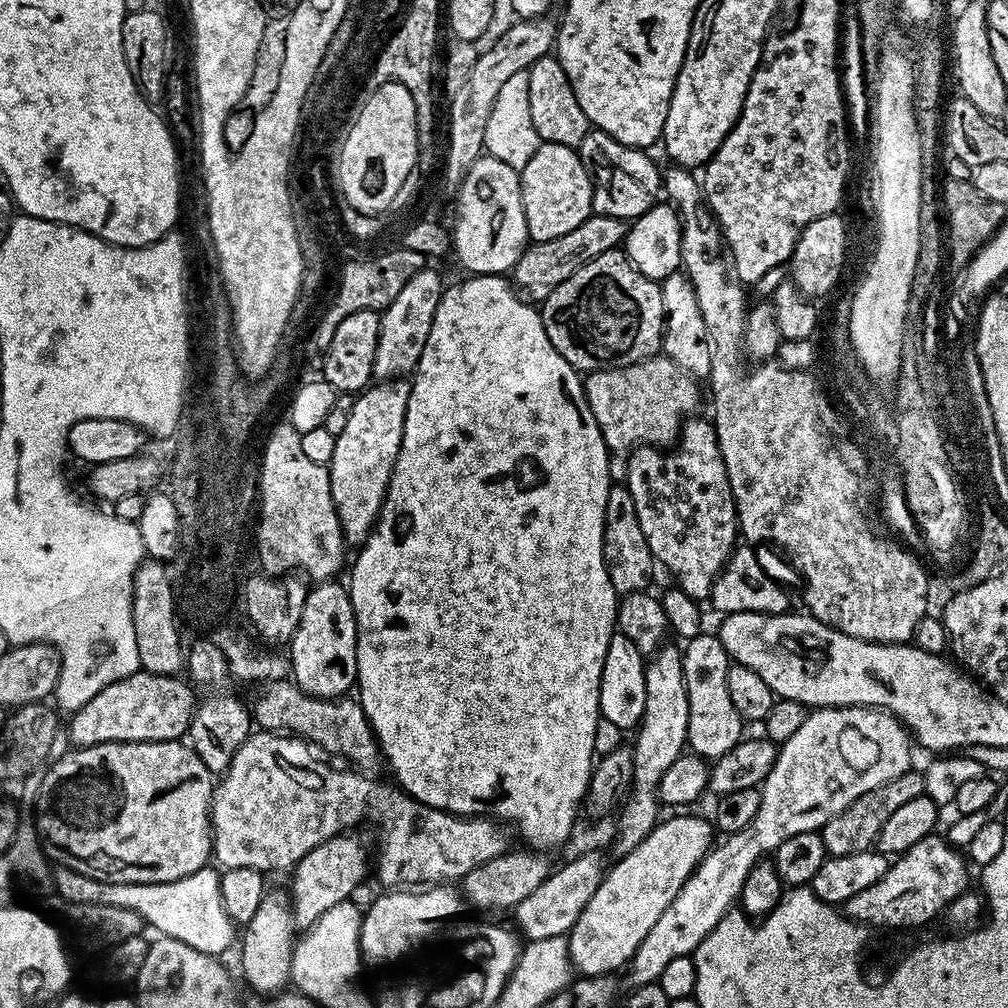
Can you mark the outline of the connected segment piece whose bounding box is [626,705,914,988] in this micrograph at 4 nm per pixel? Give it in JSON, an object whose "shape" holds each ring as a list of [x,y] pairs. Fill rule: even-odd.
{"shape":[[[856,705],[819,708],[807,713],[798,731],[777,749],[775,764],[760,786],[758,812],[754,821],[742,830],[727,833],[721,844],[719,841],[708,849],[682,886],[682,890],[678,890],[674,902],[670,902],[670,906],[662,910],[662,918],[658,918],[658,922],[650,926],[650,934],[642,938],[638,950],[632,955],[626,968],[629,985],[632,988],[641,988],[644,984],[657,983],[662,970],[670,961],[692,956],[697,946],[706,938],[706,934],[710,934],[710,930],[714,930],[714,926],[722,922],[725,914],[733,911],[750,870],[759,860],[775,853],[776,848],[782,846],[786,838],[794,838],[794,834],[823,829],[826,822],[840,814],[862,794],[908,772],[913,765],[912,748],[914,749],[914,746],[908,730],[893,714],[883,710]]]}

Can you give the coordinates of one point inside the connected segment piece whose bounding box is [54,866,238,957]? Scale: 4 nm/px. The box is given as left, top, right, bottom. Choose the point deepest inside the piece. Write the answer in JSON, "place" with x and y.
{"place":[190,910]}

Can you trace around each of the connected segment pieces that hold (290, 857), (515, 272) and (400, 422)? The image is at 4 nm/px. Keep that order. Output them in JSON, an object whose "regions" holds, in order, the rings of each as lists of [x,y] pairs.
{"regions":[[[[267,730],[253,731],[248,740],[242,742],[212,794],[212,851],[217,865],[224,864],[220,866],[225,869],[253,868],[265,874],[279,868],[292,870],[314,846],[355,829],[352,827],[362,823],[364,816],[368,816],[370,823],[380,824],[380,853],[374,856],[374,876],[376,872],[388,890],[401,886],[448,886],[464,879],[474,866],[482,866],[490,862],[490,858],[498,858],[509,851],[508,836],[497,821],[487,816],[456,816],[453,812],[431,808],[391,783],[379,784],[371,780],[368,777],[371,775],[363,771],[348,766],[331,768],[315,754],[307,740]]],[[[593,214],[586,218],[586,222],[582,222],[582,226],[574,226],[574,230],[558,238],[529,243],[518,262],[510,269],[511,283],[521,297],[532,302],[543,302],[547,296],[554,294],[554,290],[558,290],[558,286],[562,286],[562,282],[566,282],[566,278],[570,278],[570,274],[574,274],[574,270],[598,258],[598,254],[606,254],[606,250],[620,248],[628,229],[629,225],[623,220]]],[[[389,378],[365,388],[353,399],[350,418],[342,434],[336,436],[334,458],[326,467],[330,474],[330,494],[334,498],[344,539],[349,545],[363,545],[380,512],[402,446],[411,389],[411,383],[404,378]]]]}

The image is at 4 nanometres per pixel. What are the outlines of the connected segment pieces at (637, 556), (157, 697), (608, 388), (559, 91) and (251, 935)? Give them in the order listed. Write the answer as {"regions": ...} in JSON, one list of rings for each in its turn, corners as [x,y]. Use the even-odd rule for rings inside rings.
{"regions":[[[[613,483],[608,489],[604,515],[604,565],[618,594],[645,591],[652,580],[652,551],[646,542],[646,534],[642,534],[642,526],[638,526],[638,510],[634,510],[634,498],[630,498],[630,490],[623,483]]],[[[139,671],[134,674],[130,674],[126,678],[122,678],[118,682],[110,682],[110,686],[106,686],[102,690],[98,690],[98,694],[94,694],[94,698],[90,698],[90,702],[86,702],[86,706],[82,706],[76,712],[71,713],[70,720],[72,725],[67,725],[66,736],[73,741],[73,745],[85,748],[86,746],[94,746],[95,744],[101,744],[102,742],[162,742],[163,740],[180,740],[188,735],[188,723],[192,721],[192,712],[196,708],[198,703],[197,693],[194,691],[193,685],[189,683],[187,679],[180,680],[179,675],[163,676],[162,674],[154,674],[153,672]]],[[[663,354],[621,368],[589,372],[583,381],[586,402],[612,454],[624,454],[641,446],[663,449],[675,445],[685,419],[695,413],[692,411],[700,400],[697,381]]],[[[552,54],[538,58],[527,70],[528,93],[530,94],[530,122],[534,122],[534,130],[538,138],[546,144],[557,144],[567,148],[579,149],[582,138],[590,130],[590,121],[586,110],[578,102],[574,94],[574,86],[570,86],[570,78],[562,66],[562,62]]],[[[265,891],[258,911],[243,929],[242,939],[239,941],[240,968],[244,971],[244,980],[260,992],[258,994],[275,994],[289,987],[292,979],[292,949],[297,932],[289,893]]]]}

